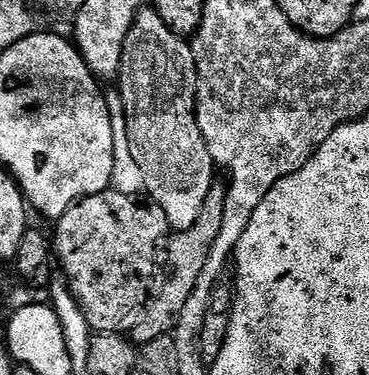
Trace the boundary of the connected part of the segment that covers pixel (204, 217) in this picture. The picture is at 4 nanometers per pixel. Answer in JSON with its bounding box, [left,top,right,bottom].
[132,184,226,347]

